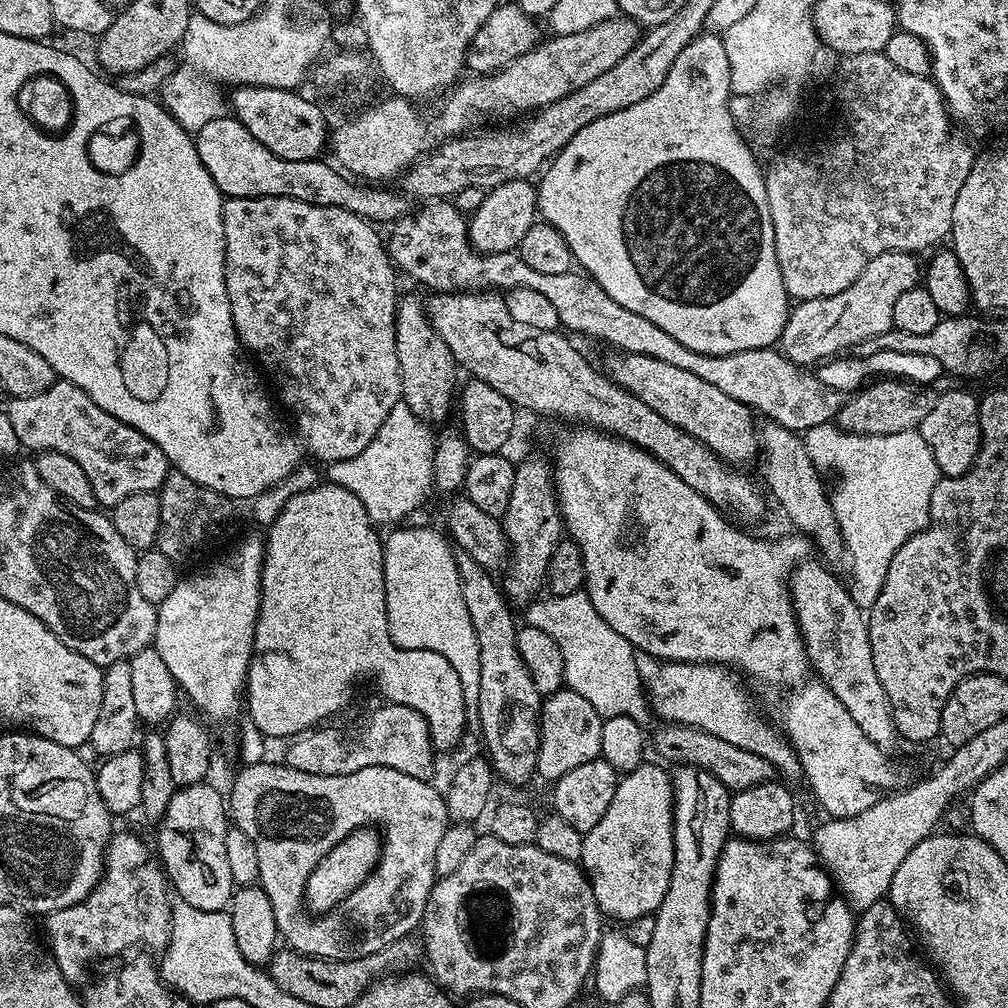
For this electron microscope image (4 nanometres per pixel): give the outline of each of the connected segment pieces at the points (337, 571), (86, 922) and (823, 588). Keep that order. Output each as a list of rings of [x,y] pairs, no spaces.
[[[321,482],[316,487],[299,492],[297,496],[291,496],[284,503],[280,513],[271,521],[268,528],[268,536],[264,540],[264,565],[262,566],[262,578],[260,579],[260,609],[256,619],[256,629],[254,630],[254,651],[252,660],[248,663],[248,679],[246,681],[246,716],[252,719],[251,727],[260,732],[266,738],[272,736],[288,736],[295,738],[302,732],[315,729],[323,720],[328,720],[331,716],[336,716],[352,700],[352,687],[356,680],[376,680],[376,688],[390,704],[401,704],[410,706],[426,718],[433,749],[437,753],[448,752],[451,748],[456,748],[460,744],[460,739],[464,736],[464,723],[470,720],[469,705],[464,703],[462,694],[462,681],[458,679],[458,673],[442,654],[434,654],[434,650],[406,650],[399,648],[390,638],[388,629],[388,619],[386,618],[386,586],[384,585],[384,542],[377,525],[366,514],[366,506],[350,494],[342,486],[331,482]]]
[[[117,831],[104,853],[104,874],[94,886],[94,890],[82,902],[57,912],[47,913],[44,928],[48,931],[47,947],[56,959],[58,970],[67,978],[69,984],[80,986],[85,983],[84,975],[95,960],[104,960],[107,956],[116,956],[135,944],[145,944],[148,948],[164,950],[172,933],[172,902],[170,885],[163,867],[138,837],[132,832]]]
[[[809,558],[799,564],[788,580],[788,593],[792,595],[792,609],[806,646],[811,671],[846,706],[850,718],[862,726],[862,734],[883,752],[891,753],[898,741],[896,723],[878,682],[874,658],[870,654],[870,634],[865,613],[854,602],[851,591],[823,563],[815,564]]]

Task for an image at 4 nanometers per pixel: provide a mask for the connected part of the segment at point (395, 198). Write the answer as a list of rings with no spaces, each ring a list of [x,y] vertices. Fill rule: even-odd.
[[[232,114],[214,118],[214,122],[206,122],[206,126],[202,126],[202,130],[194,134],[194,139],[202,166],[206,166],[210,178],[214,178],[214,186],[218,186],[225,197],[298,198],[298,202],[310,202],[314,206],[345,208],[350,210],[350,214],[358,214],[377,226],[391,225],[409,215],[409,197],[403,191],[387,192],[384,189],[387,187],[357,182],[345,175],[335,163],[327,164],[324,158],[308,161],[287,161],[286,158],[280,158],[266,146],[262,146]]]

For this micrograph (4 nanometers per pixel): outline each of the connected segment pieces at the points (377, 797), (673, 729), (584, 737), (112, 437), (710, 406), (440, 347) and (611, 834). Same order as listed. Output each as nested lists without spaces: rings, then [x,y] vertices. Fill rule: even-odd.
[[[283,762],[244,764],[241,769],[232,780],[232,793],[227,793],[226,808],[231,823],[241,828],[250,837],[250,842],[254,842],[254,850],[258,850],[258,886],[266,898],[270,898],[277,933],[287,947],[303,956],[317,956],[323,960],[353,960],[374,954],[421,927],[430,890],[438,879],[434,870],[434,854],[450,823],[448,802],[441,789],[439,792],[428,780],[410,778],[410,774],[402,774],[402,770],[390,770],[386,766],[366,766],[362,770],[354,770],[354,774],[341,776],[306,774],[289,768]],[[328,807],[336,808],[341,833],[379,826],[382,829],[382,847],[380,860],[366,882],[362,882],[362,886],[351,892],[337,908],[313,918],[304,907],[304,891],[310,874],[329,850],[327,843],[320,844],[319,836],[320,808]]]
[[[667,722],[659,725],[656,737],[651,737],[650,744],[656,747],[656,752],[661,756],[661,761],[672,766],[683,766],[693,764],[695,768],[706,770],[726,786],[729,793],[735,794],[746,790],[750,786],[765,784],[767,780],[773,779],[774,769],[772,763],[759,754],[754,754],[742,746],[734,746],[725,742],[722,738],[714,738],[714,734],[706,734],[701,728],[691,728],[685,724],[670,724]]]
[[[565,686],[559,692],[543,697],[540,705],[540,745],[538,746],[536,776],[539,779],[548,780],[547,782],[555,782],[558,778],[562,778],[562,774],[570,774],[570,770],[582,766],[582,762],[597,759],[602,746],[604,722],[605,717],[600,716],[598,710],[594,710],[594,706],[590,706],[590,702],[586,702],[586,698],[582,698],[582,694],[578,694],[573,688]]]
[[[57,379],[42,394],[13,396],[7,402],[10,426],[14,426],[21,449],[36,448],[74,458],[86,470],[86,478],[94,486],[94,498],[101,509],[111,510],[122,498],[130,498],[130,494],[159,493],[169,474],[166,454],[146,434],[134,430],[134,426],[126,426],[126,422],[118,422],[114,414],[106,414],[90,394],[70,382]]]
[[[616,354],[606,367],[607,375],[619,388],[625,388],[634,398],[642,398],[654,414],[662,414],[666,422],[678,426],[686,434],[698,438],[710,451],[726,463],[744,466],[747,460],[757,459],[760,452],[758,424],[755,424],[752,409],[746,407],[738,398],[730,398],[722,390],[710,386],[690,370],[658,362],[658,358]]]
[[[401,295],[396,301],[396,353],[398,354],[398,370],[400,371],[400,395],[402,402],[418,414],[418,418],[429,426],[437,426],[448,415],[453,415],[454,401],[458,396],[458,383],[456,384],[456,372],[458,365],[450,354],[450,346],[442,342],[438,330],[430,322],[423,299],[416,296]]]
[[[645,762],[634,770],[623,773],[606,814],[602,814],[594,830],[584,833],[582,854],[579,858],[582,871],[594,890],[594,898],[601,913],[605,917],[613,916],[614,919],[620,920],[619,922],[653,915],[662,898],[666,898],[666,890],[670,886],[670,874],[674,866],[672,777],[667,767],[656,764]]]

